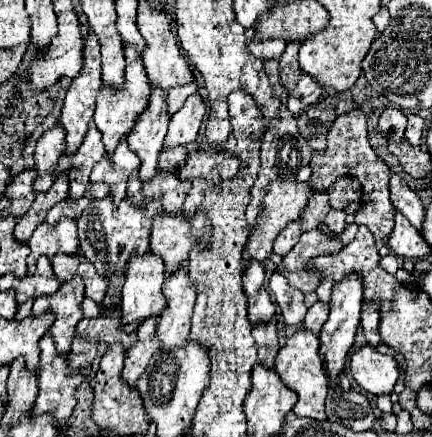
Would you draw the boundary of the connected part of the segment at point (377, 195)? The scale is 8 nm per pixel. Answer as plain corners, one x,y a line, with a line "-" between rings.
361,110
347,112
339,116
329,134
327,134
327,150
325,152
313,152
311,156
311,180
309,184
317,191
326,191
340,176
349,174
355,176
361,186
363,186
363,200
361,200
361,210
369,210
369,230
375,236
375,240
383,242
387,240
389,232
393,230
393,214
395,208
389,198
389,180
391,180
391,170
389,166
373,152
369,140
367,140
367,122
365,114

